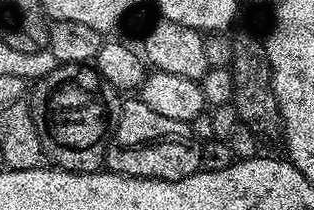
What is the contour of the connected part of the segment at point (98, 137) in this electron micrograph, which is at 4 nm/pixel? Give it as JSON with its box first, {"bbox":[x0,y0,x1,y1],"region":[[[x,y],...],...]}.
{"bbox":[31,64,120,173],"region":[[[60,64],[55,68],[59,69],[44,72],[43,82],[41,77],[34,86],[35,101],[31,105],[46,160],[52,166],[74,173],[102,170],[107,148],[119,122],[120,94],[90,64]]]}

